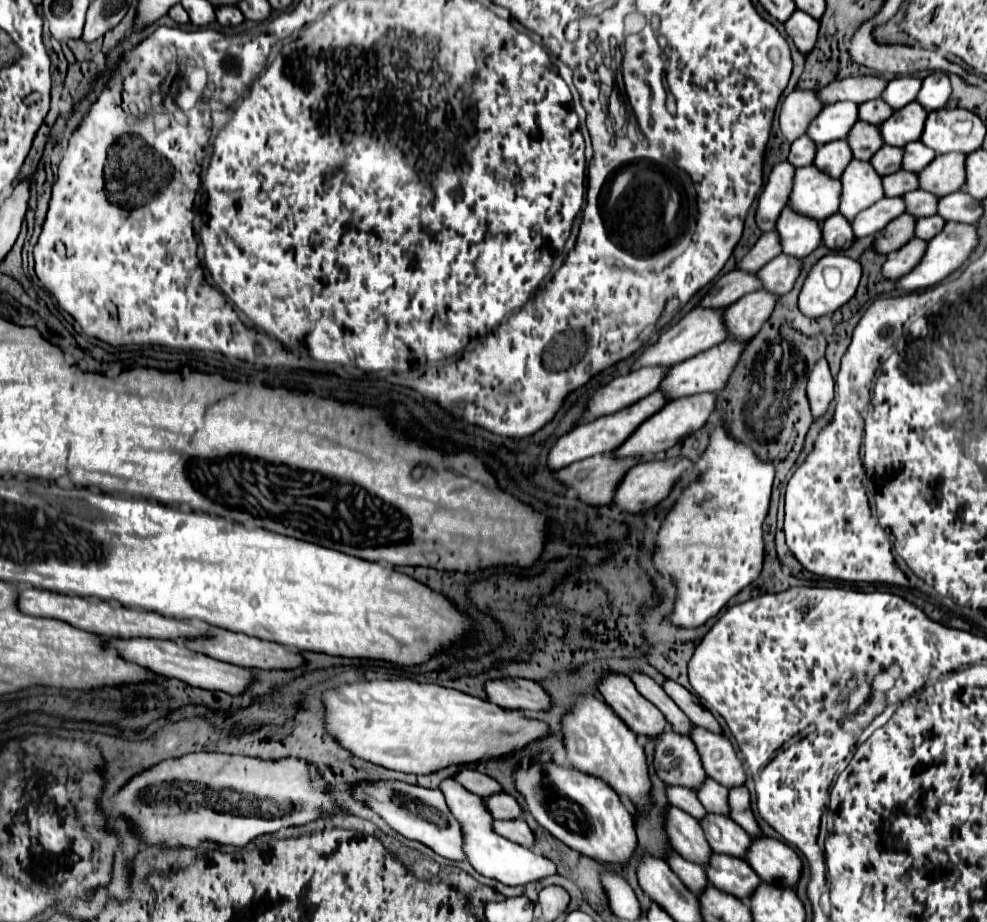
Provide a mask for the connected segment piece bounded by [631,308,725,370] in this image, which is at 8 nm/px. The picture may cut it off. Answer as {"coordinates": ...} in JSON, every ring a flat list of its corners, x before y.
{"coordinates":[[693,308,689,314,685,314,677,324,673,324,669,330,665,330,659,340,643,350,643,354,635,360,631,370,639,370,645,366,663,366,671,368,677,362,683,362,687,358,693,358,699,352,705,352,725,340,725,326,721,318,721,310,709,310,709,308]]}

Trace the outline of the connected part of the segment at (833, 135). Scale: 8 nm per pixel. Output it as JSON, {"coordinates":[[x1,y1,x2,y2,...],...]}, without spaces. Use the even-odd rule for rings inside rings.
{"coordinates":[[835,102,833,106,823,106,823,110,811,120,807,136,817,146,833,140,845,140,855,122,857,122,857,104]]}

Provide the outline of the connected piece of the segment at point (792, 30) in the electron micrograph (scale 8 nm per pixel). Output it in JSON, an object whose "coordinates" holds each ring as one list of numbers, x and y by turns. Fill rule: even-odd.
{"coordinates":[[795,10,791,18,785,22,785,32,801,54,807,54,813,48,817,40,817,30,819,30,819,22,815,18,809,18,809,14,801,10]]}

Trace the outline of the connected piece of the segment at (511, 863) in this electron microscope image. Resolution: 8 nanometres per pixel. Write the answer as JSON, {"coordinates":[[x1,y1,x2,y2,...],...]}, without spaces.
{"coordinates":[[445,778,439,784,439,790,443,792,451,814,457,816,457,822,461,822,465,860,481,876,495,878,495,880,499,880,503,884,509,884,509,886,517,886,517,884,527,884,527,882,533,882,533,880,541,880,549,874,555,874,555,864,551,860,547,860,545,856,539,856,533,850,523,848,523,846,519,846,519,844,515,844,515,842,511,842,511,840,493,832,493,828,491,828,493,818,485,810,485,804,481,802,481,796,467,792,457,782,453,782,453,778]]}

